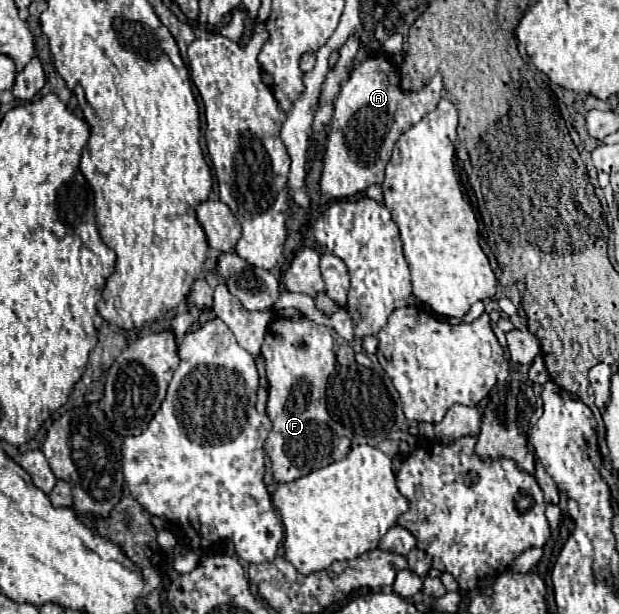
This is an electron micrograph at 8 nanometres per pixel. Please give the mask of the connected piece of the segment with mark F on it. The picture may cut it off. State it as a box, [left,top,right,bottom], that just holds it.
[262,316,352,482]

